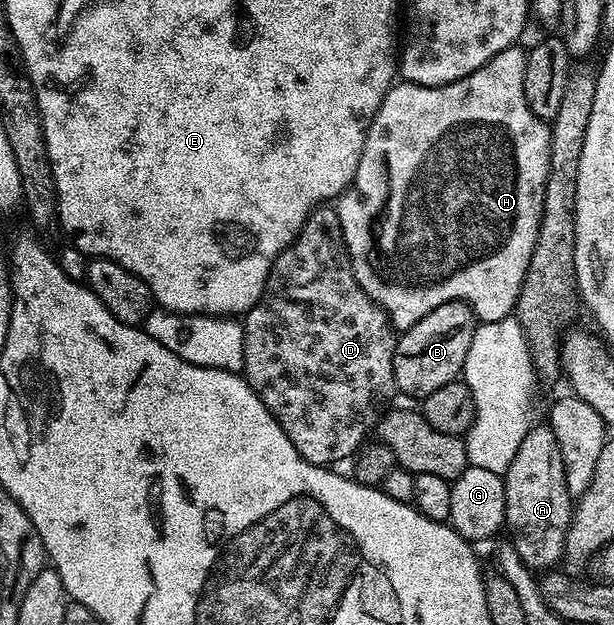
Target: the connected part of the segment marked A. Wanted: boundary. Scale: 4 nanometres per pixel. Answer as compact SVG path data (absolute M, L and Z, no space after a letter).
M537 425L521 443L517 455L503 476L506 489L505 527L513 535L511 542L517 549L521 561L533 573L543 573L552 570L560 557L566 552L567 531L573 514L573 497L568 493L565 481L564 461L561 459L560 446L557 445L556 435L550 426Z

